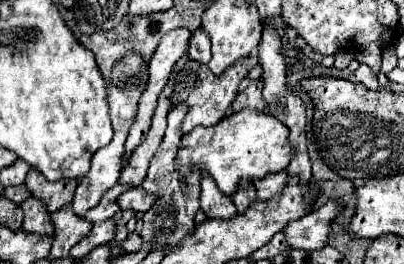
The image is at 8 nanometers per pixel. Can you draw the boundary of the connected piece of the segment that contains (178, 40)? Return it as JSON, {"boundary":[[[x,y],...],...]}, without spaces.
{"boundary":[[[175,28],[175,30],[167,32],[167,34],[161,38],[161,42],[159,42],[159,46],[157,46],[157,50],[155,50],[155,54],[153,54],[153,58],[151,58],[151,62],[149,62],[149,80],[147,80],[147,86],[145,86],[141,98],[139,98],[135,122],[133,122],[129,134],[127,134],[125,152],[123,152],[123,158],[121,158],[123,168],[129,164],[135,148],[141,146],[141,142],[143,142],[143,138],[145,138],[145,132],[147,132],[149,126],[151,126],[151,116],[153,116],[153,112],[155,112],[157,98],[159,98],[159,94],[163,92],[163,88],[165,88],[165,84],[167,84],[167,80],[169,80],[169,76],[171,76],[171,70],[173,70],[175,62],[185,54],[185,46],[187,46],[187,42],[189,42],[189,36],[191,36],[191,32],[189,32],[187,28]]]}

